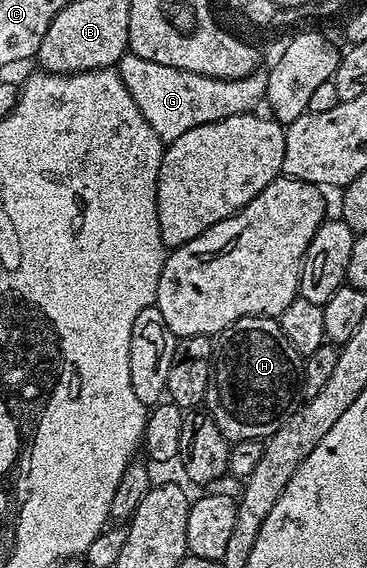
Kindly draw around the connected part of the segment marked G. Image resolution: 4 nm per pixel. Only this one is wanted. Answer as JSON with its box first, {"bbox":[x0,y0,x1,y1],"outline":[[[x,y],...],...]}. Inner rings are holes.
{"bbox":[118,50,268,142],"outline":[[[129,50],[121,58],[118,71],[126,90],[130,90],[130,98],[134,98],[134,106],[142,110],[142,118],[150,122],[150,130],[165,142],[182,138],[182,134],[194,130],[194,126],[206,126],[243,112],[256,112],[268,94],[268,73],[264,70],[251,72],[241,80],[223,80],[194,74],[190,70],[178,70],[174,66],[162,66],[162,62],[138,58],[138,54]]]}

